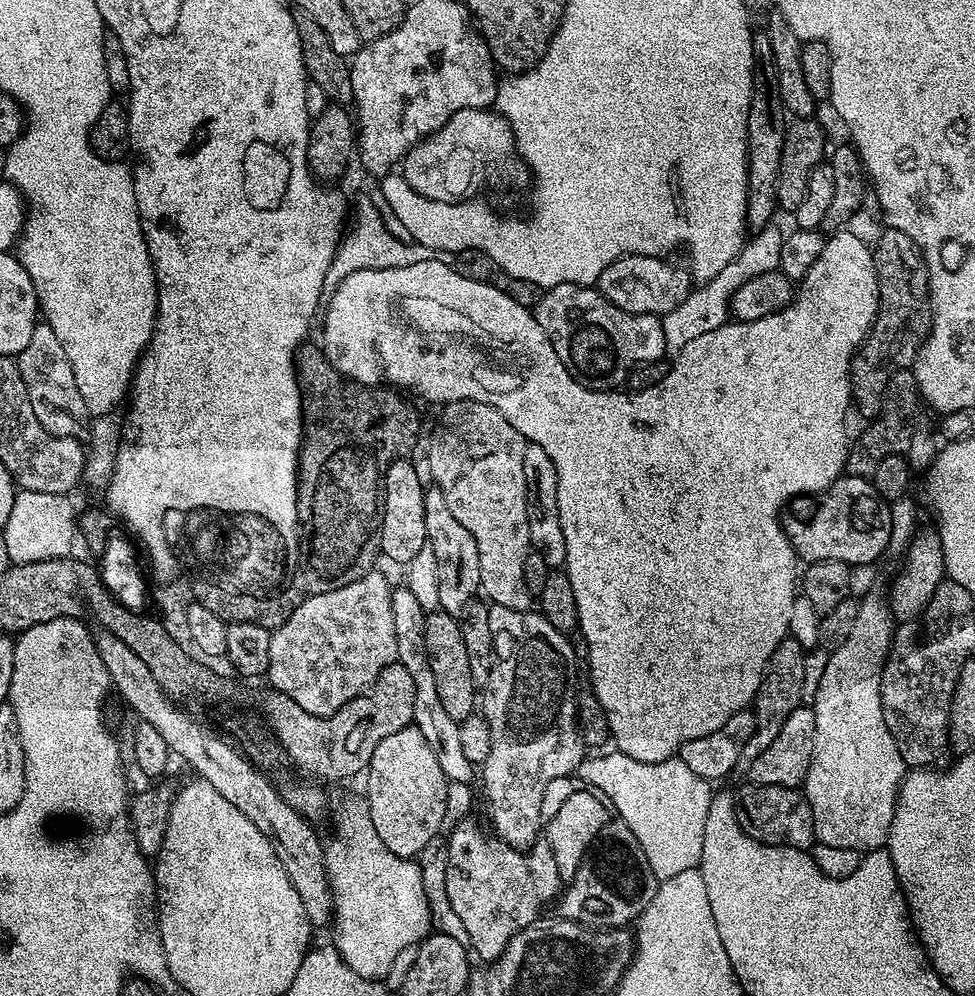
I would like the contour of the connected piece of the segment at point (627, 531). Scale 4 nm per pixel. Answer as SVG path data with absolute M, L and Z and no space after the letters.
M836 230L836 231L833 231L833 232L832 232L832 233L831 233L831 235L829 235L829 236L828 236L828 237L827 237L827 240L826 240L826 243L825 243L825 245L824 245L824 249L823 249L823 250L822 250L822 252L821 252L821 256L820 256L820 257L819 257L819 258L818 258L818 260L817 260L817 261L816 261L816 262L814 262L814 264L813 264L813 266L811 266L811 268L809 268L809 270L808 270L808 271L807 271L807 272L805 272L805 273L804 273L804 279L803 279L803 280L801 280L801 281L799 281L799 284L798 284L798 291L797 291L797 292L796 292L796 293L795 293L795 296L794 296L794 299L793 299L793 301L792 301L792 303L791 303L791 304L789 304L789 305L788 305L788 307L786 307L786 308L783 308L783 310L782 310L782 311L781 311L781 312L771 312L771 314L769 314L769 316L767 316L767 317L766 317L766 318L758 318L758 319L757 319L757 320L741 320L741 321L739 321L739 322L729 322L729 323L727 323L727 324L724 324L724 325L722 325L722 327L721 327L721 328L719 328L719 329L718 329L718 330L710 330L710 334L701 334L701 335L700 335L700 337L698 337L698 338L694 338L694 339L693 339L693 340L692 340L692 341L691 341L691 342L686 342L686 346L682 346L682 350L681 350L681 351L680 351L680 353L678 353L678 355L676 355L676 356L673 356L673 357L671 357L671 360L670 360L670 363L669 363L669 364L668 364L668 373L666 373L666 374L665 374L665 376L664 376L664 377L663 377L663 378L662 378L662 379L660 379L660 380L659 380L659 381L658 381L658 383L657 383L657 384L652 384L652 385L650 385L650 386L649 386L649 388L642 388L642 389L639 389L639 390L597 390L597 389L595 389L595 388L593 388L593 387L591 387L591 386L589 386L589 385L587 385L587 384L585 384L585 383L583 383L583 382L581 382L581 381L579 381L579 380L577 380L577 379L576 379L576 377L575 377L575 376L573 376L573 375L572 375L572 373L571 373L571 372L569 372L569 371L568 371L568 367L567 367L567 366L565 366L565 364L564 364L564 363L563 363L563 362L562 362L562 358L558 358L558 354L556 354L556 353L555 353L555 352L554 352L554 348L553 348L553 347L552 347L552 345L551 345L551 342L550 342L550 339L548 339L548 337L547 337L547 336L546 336L546 334L545 334L545 333L544 333L544 332L543 332L543 330L542 330L542 328L541 328L541 326L538 326L538 322L537 322L537 321L536 321L536 320L535 320L535 318L534 318L534 316L533 316L533 309L530 309L530 308L523 308L523 307L522 307L522 306L521 306L521 304L519 304L519 303L518 303L518 302L514 302L514 298L510 298L510 297L509 297L509 296L507 296L507 295L506 295L506 294L502 294L502 290L498 290L498 289L497 289L497 288L495 288L495 287L494 287L494 286L490 286L490 285L489 285L489 284L486 284L486 283L484 283L484 281L483 281L483 280L471 280L471 279L470 279L470 278L462 278L462 274L458 274L458 273L457 273L457 272L456 272L456 271L454 271L454 269L453 269L453 268L452 268L452 266L450 266L450 265L443 265L443 264L442 264L442 262L440 262L440 261L436 261L436 260L432 260L432 261L426 261L426 262L419 262L419 263L415 263L415 264L414 264L414 266L398 266L398 268L397 268L397 269L362 269L362 270L358 270L358 271L357 271L357 272L356 272L356 273L352 273L352 274L350 274L350 275L349 275L349 276L348 276L348 277L347 277L347 278L346 278L346 279L345 279L345 280L344 280L344 281L342 281L342 282L341 282L341 283L340 283L340 284L339 284L339 286L338 286L338 287L336 287L336 288L335 288L335 289L333 289L333 290L332 290L332 291L331 291L331 292L330 292L330 295L329 295L329 296L328 296L328 297L327 297L327 300L326 300L326 307L325 307L325 308L324 308L324 309L323 309L323 312L322 312L322 320L323 320L323 316L324 316L324 344L323 344L323 343L322 343L322 351L323 351L323 353L324 353L324 355L325 355L325 356L327 356L327 357L328 357L328 361L330 361L330 362L331 362L331 363L332 363L332 365L333 365L333 366L335 366L335 367L336 367L336 368L337 368L337 370L338 370L338 371L339 371L339 372L341 372L341 373L342 373L342 375L343 375L343 376L346 376L346 377L348 377L348 379L349 379L349 380L356 380L356 381L357 381L357 382L358 382L358 383L360 383L360 384L371 384L371 385L373 385L373 386L376 386L376 385L379 385L379 384L380 384L380 383L381 383L381 381L383 381L383 383L384 383L384 384L385 384L385 385L388 385L388 386L395 386L395 387L396 387L396 388L397 388L397 389L400 389L400 390L405 390L405 389L404 389L404 388L409 388L409 390L410 390L410 391L412 391L412 392L417 392L417 394L418 394L418 395L420 395L420 396L421 396L421 398L422 398L422 399L424 399L424 400L433 400L433 402L434 402L434 403L436 403L436 406L443 406L443 405L445 405L445 404L447 404L447 403L449 403L449 402L451 402L451 401L453 401L453 400L473 400L473 401L474 401L474 402L486 402L486 403L487 403L487 404L489 404L489 405L490 405L490 406L494 406L494 407L495 407L495 408L497 408L497 409L498 409L498 411L499 411L499 412L500 412L500 413L501 413L501 414L503 414L503 415L504 415L504 417L505 417L505 418L506 418L506 422L510 422L510 426L514 426L514 430L518 430L518 431L519 431L519 432L523 432L523 433L524 433L524 438L525 438L525 441L528 441L528 442L531 442L531 443L534 443L534 444L537 444L537 445L538 445L538 446L542 446L542 450L546 450L546 454L550 454L550 462L554 462L554 470L555 470L555 471L556 471L556 473L557 473L557 474L558 474L558 518L559 518L559 519L560 519L560 521L561 521L561 522L562 522L562 534L563 534L563 535L564 535L564 537L565 537L565 538L566 538L566 558L565 558L565 559L564 559L564 563L563 563L563 567L564 567L564 568L565 568L565 569L566 569L566 571L567 571L567 573L568 573L568 577L569 577L569 578L570 578L570 586L574 586L574 598L575 598L575 599L576 599L576 601L577 601L577 602L578 602L578 618L579 618L579 619L580 619L580 623L579 623L579 625L578 625L578 632L579 632L579 635L581 635L581 634L582 634L582 635L584 635L584 640L585 640L585 642L586 642L586 643L588 643L588 672L589 672L589 674L590 674L590 675L592 675L592 684L590 684L590 691L591 691L591 692L593 692L593 693L594 693L594 695L595 695L595 696L596 696L596 697L597 697L597 698L598 698L598 702L602 702L602 706L603 706L603 707L604 707L604 709L605 709L605 710L606 710L606 714L607 714L607 715L608 715L608 725L609 725L609 726L610 726L610 730L611 730L611 731L612 731L612 735L611 735L611 739L612 739L612 740L613 740L613 741L614 741L614 744L615 744L615 740L616 740L616 744L615 744L615 747L616 747L616 748L617 748L617 749L619 749L619 751L621 751L621 752L625 752L625 753L626 753L626 755L628 755L628 756L629 756L629 757L630 757L630 758L634 758L634 759L635 759L635 760L637 760L637 761L638 761L638 762L646 762L646 763L647 763L647 764L653 764L653 763L654 763L654 762L662 762L662 761L663 761L663 760L671 760L671 759L673 759L673 757L675 757L675 756L676 756L676 755L677 755L677 753L679 753L679 750L680 750L680 747L681 747L681 746L682 746L682 745L683 745L683 744L685 744L685 743L686 743L686 742L694 742L694 738L702 738L702 737L703 737L703 736L704 736L704 735L705 735L705 734L714 734L714 730L718 730L718 726L722 726L722 725L723 725L723 724L724 724L724 723L725 723L725 722L727 722L727 720L729 720L729 718L734 718L734 714L738 714L738 713L739 713L739 712L743 712L743 711L745 711L745 709L747 709L747 708L748 708L748 707L749 707L749 705L751 705L751 704L752 704L752 703L753 703L753 701L755 701L755 698L756 698L756 692L757 692L757 690L759 690L759 688L760 688L760 683L761 683L761 682L762 682L762 678L763 678L763 677L764 677L764 671L765 671L765 670L766 670L766 666L767 666L767 665L768 665L768 659L769 659L769 658L770 658L770 654L774 654L774 650L775 650L775 649L776 649L776 648L777 648L777 647L778 647L778 645L779 645L779 644L781 644L781 643L782 643L782 642L783 642L783 640L785 640L785 639L786 639L786 637L787 637L787 636L788 636L788 635L789 635L789 632L788 632L788 627L790 627L790 626L791 626L791 624L792 624L792 611L794 611L794 610L795 610L795 608L796 608L796 596L797 596L797 600L798 600L798 568L797 568L797 572L796 572L796 564L797 564L797 565L798 565L798 557L797 557L797 554L796 554L796 549L795 549L795 547L794 547L794 544L793 544L793 541L792 541L792 540L791 540L791 539L790 539L790 536L787 536L787 534L786 534L786 533L784 533L784 532L783 532L783 530L782 530L782 529L780 529L780 507L782 507L782 506L783 506L783 504L784 504L784 503L786 503L786 502L787 502L787 500L792 500L792 499L794 499L794 498L795 498L795 496L800 496L800 495L802 495L802 494L803 494L803 492L816 492L816 493L815 493L815 494L820 494L820 493L823 493L823 491L824 491L824 489L826 489L826 488L829 488L829 486L831 486L831 484L832 484L832 483L834 483L834 481L836 481L836 479L837 479L837 478L838 478L838 477L840 477L840 476L841 476L841 474L842 474L842 473L843 473L843 472L844 472L844 471L845 471L845 468L846 468L846 465L847 465L847 462L848 462L848 450L849 450L849 447L850 447L850 436L849 436L849 440L848 440L848 432L847 432L847 430L846 430L846 429L844 429L844 419L846 419L846 418L847 418L847 416L848 416L848 404L849 404L849 405L850 405L850 401L851 401L851 400L852 400L852 355L853 355L853 354L855 354L855 353L856 353L856 352L857 352L857 351L858 351L858 349L859 349L859 347L860 347L860 345L861 345L861 344L863 344L863 342L864 342L864 340L865 340L865 338L866 338L866 337L868 337L868 333L869 333L869 332L871 332L871 331L872 331L872 324L873 324L873 322L875 322L875 321L876 321L876 311L877 311L877 310L878 310L878 306L879 306L879 305L880 305L880 295L879 295L879 294L878 294L878 278L877 278L877 277L876 277L876 261L875 261L875 259L874 259L874 252L873 252L873 249L872 249L872 248L871 248L871 247L869 247L869 245L868 245L868 248L867 248L867 246L866 246L866 245L864 245L864 244L863 244L863 242L862 242L862 241L860 241L860 240L859 240L859 238L858 238L858 237L856 237L856 236L855 236L855 234L854 234L854 233L852 233L852 232L848 232L848 231L849 231L849 230Z

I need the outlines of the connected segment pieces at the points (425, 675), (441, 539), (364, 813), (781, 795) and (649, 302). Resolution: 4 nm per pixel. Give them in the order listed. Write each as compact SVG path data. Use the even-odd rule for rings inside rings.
M407 586L393 587L392 609L394 610L394 638L398 638L398 650L396 651L398 662L402 666L406 666L410 678L414 678L412 723L418 730L422 730L422 735L430 745L430 750L434 750L434 758L438 758L438 766L442 766L449 781L471 781L474 765L462 751L462 741L458 734L460 721L450 718L450 714L446 714L446 710L442 706L442 698L438 698L438 686L434 686L434 674L430 670L430 662L424 649L424 617L426 614L422 610L422 606L418 606L414 594L410 594Z
M435 486L424 489L424 506L426 508L427 547L434 550L434 562L438 562L438 602L440 608L451 616L459 617L468 611L468 605L477 599L480 587L480 567L478 566L478 546L474 546L474 534L450 514L442 490Z
M363 795L348 796L336 808L336 817L332 820L332 828L336 833L332 836L332 841L323 845L325 874L328 879L328 887L332 893L332 910L334 913L334 925L336 924L336 940L334 947L340 952L340 956L348 964L349 968L358 974L366 977L366 979L374 980L384 978L390 970L390 966L394 963L400 950L405 949L411 944L419 945L425 936L429 935L430 927L428 923L432 920L432 912L428 909L428 892L424 889L424 876L420 873L420 868L416 865L417 861L412 858L405 858L391 852L382 842L382 838L378 838L378 830L374 830L374 822L368 813L368 802Z
M744 782L735 797L735 804L736 818L742 830L760 843L808 850L816 840L812 807L800 788Z
M623 256L598 277L595 287L614 306L632 315L654 315L662 318L692 291L694 281L683 267L675 268L663 256Z

